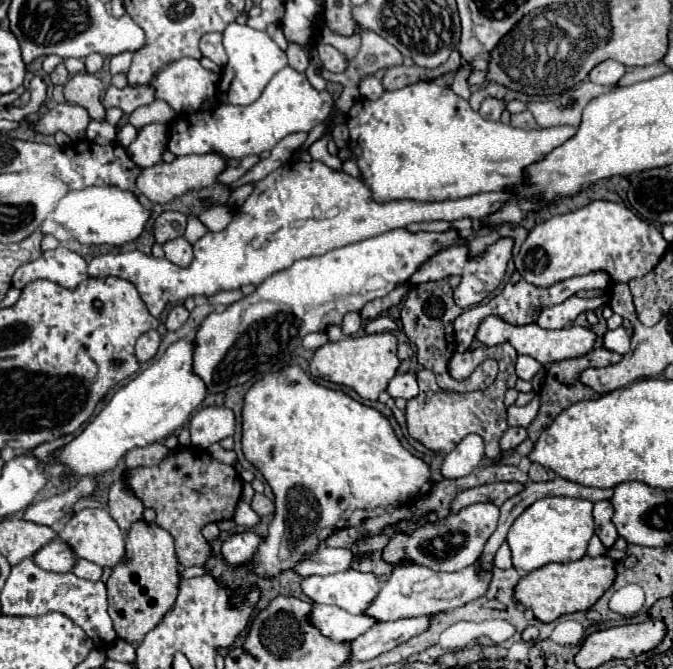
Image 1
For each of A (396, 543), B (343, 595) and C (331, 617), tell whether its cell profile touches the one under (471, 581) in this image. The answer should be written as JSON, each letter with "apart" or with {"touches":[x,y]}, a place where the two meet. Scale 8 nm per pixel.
{"A":{"touches":[434,569]},"B":{"touches":[375,597]},"C":{"touches":[372,616]}}

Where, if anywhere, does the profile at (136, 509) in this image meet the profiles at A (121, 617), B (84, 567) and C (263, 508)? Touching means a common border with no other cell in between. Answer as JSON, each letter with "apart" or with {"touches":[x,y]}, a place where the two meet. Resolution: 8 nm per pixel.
{"A":{"touches":[132,523]},"B":"apart","C":"apart"}

